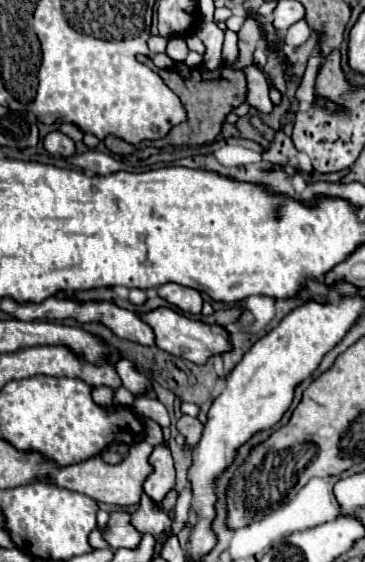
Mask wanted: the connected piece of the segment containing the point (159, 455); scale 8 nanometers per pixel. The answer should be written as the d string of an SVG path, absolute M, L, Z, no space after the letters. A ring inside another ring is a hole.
M148 418L144 420L146 420L146 440L154 444L154 452L150 454L150 464L154 464L154 472L148 476L144 490L152 502L162 506L166 494L176 486L176 472L171 452L164 446L162 428Z

